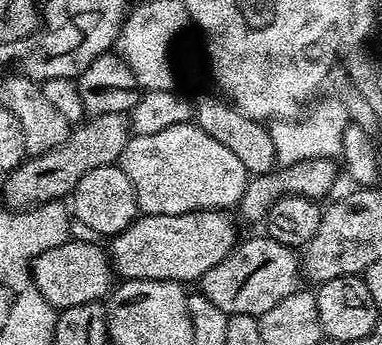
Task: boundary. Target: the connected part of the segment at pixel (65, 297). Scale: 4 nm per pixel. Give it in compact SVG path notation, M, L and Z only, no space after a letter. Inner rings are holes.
M69 239L50 251L32 258L32 281L42 295L59 311L66 307L78 307L78 303L99 301L109 296L113 288L114 270L107 252L104 253L92 241Z

